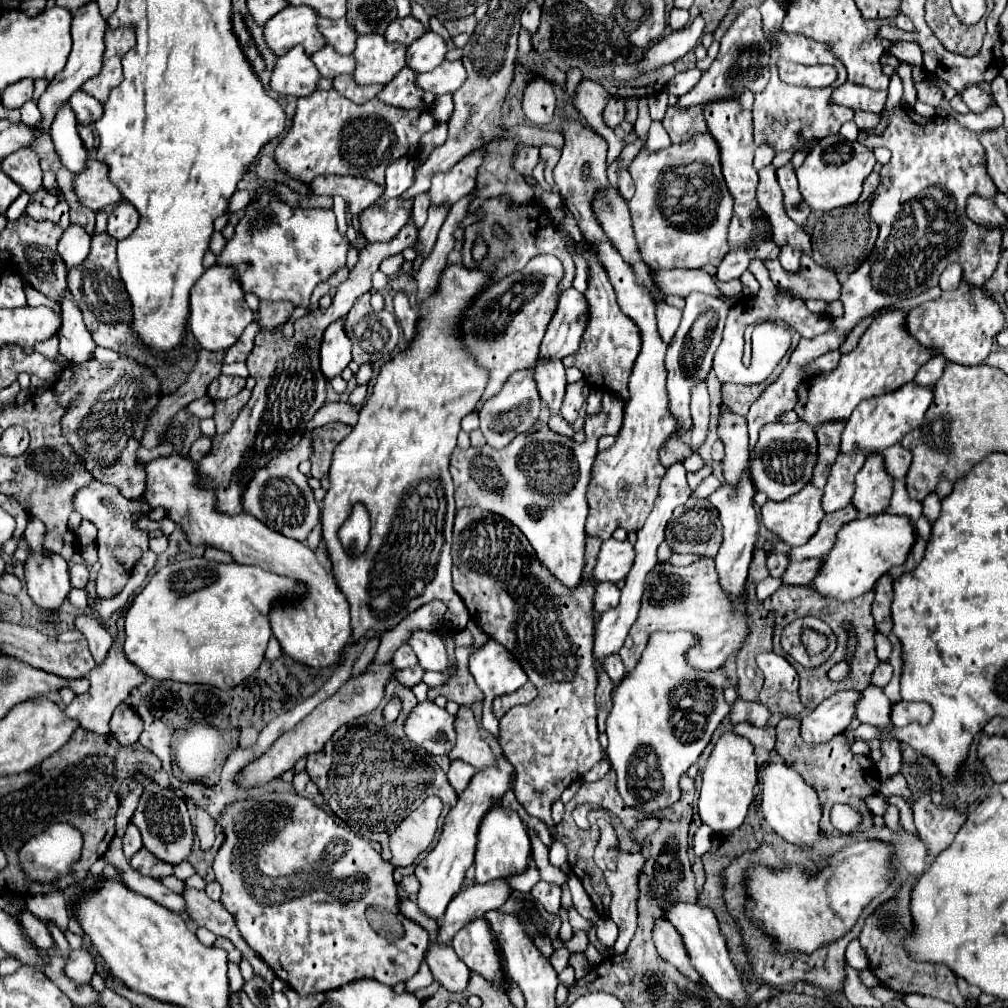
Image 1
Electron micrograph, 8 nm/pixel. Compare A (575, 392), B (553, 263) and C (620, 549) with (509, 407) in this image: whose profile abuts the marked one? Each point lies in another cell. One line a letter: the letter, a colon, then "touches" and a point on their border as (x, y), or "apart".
A: apart
B: touches (506, 381)
C: apart

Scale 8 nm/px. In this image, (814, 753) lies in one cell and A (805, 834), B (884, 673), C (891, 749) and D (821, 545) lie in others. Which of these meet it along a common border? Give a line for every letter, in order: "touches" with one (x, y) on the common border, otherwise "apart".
A: touches (806, 784)
B: apart
C: touches (878, 771)
D: apart

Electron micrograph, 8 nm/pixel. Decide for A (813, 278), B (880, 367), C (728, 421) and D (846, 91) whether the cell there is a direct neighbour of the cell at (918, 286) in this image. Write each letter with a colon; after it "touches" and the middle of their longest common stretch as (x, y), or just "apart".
A: touches (841, 290)
B: touches (797, 392)
C: touches (747, 434)
D: touches (886, 102)

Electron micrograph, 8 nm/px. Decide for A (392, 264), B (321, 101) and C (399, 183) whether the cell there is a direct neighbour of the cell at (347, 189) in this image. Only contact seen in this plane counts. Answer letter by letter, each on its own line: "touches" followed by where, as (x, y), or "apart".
A: apart
B: touches (349, 175)
C: touches (381, 194)

